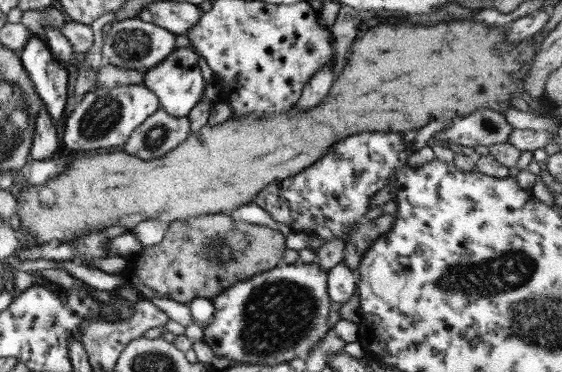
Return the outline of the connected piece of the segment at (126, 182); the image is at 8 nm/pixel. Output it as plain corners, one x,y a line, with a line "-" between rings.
452,20
432,27
404,27
385,23
372,31
365,29
352,43
351,52
347,54
349,60
342,74
331,85
326,97
319,105
314,105
313,109
299,109
295,104
288,111
261,115
260,118
249,114
238,119
232,115
225,123
213,127
210,124
204,125
202,130
192,132
188,139
167,155
154,160
142,160
125,152
69,155
64,159
68,169
66,172
48,179
44,185
22,187
16,195
21,228
42,243
54,240
66,243
113,226
121,231
131,231
147,219
170,223
176,219
186,220
204,214
224,213
253,202
264,187
296,175
324,156
332,145
352,135
361,132
404,133
420,130
431,121
449,124
452,120
464,118
484,107
503,114
503,111
513,106
512,100
515,97
527,98
525,77
531,70
544,37
530,36
514,45
506,41
506,28
482,27
480,23
472,21
458,25
460,27
456,29
456,20

